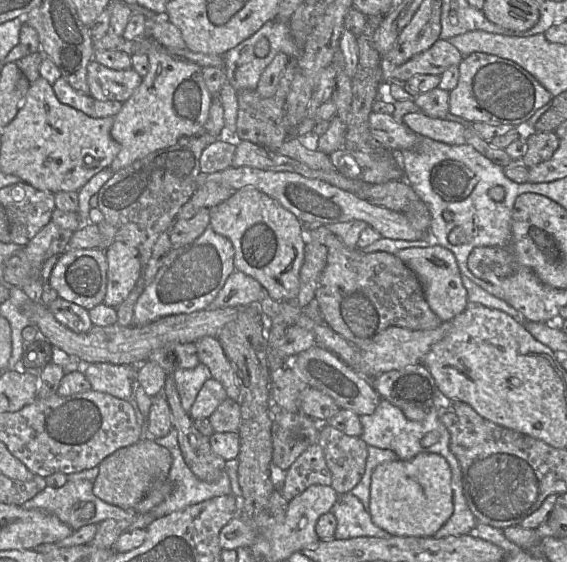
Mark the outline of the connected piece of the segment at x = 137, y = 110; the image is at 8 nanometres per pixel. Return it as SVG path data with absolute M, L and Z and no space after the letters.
M159 44L152 45L147 57L148 73L143 77L141 84L131 97L122 104L119 113L114 116L110 135L121 147L109 166L114 173L154 151L176 144L181 137L199 132L203 129L209 116L213 97L204 82L201 66L174 58L166 48Z

